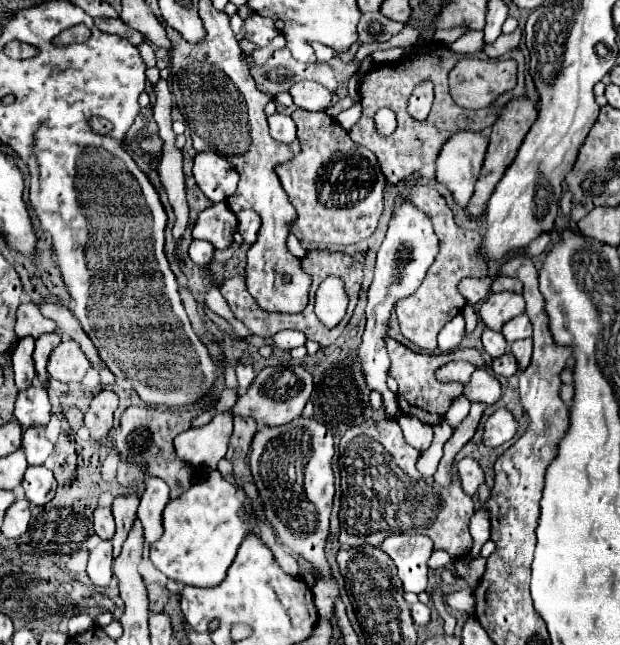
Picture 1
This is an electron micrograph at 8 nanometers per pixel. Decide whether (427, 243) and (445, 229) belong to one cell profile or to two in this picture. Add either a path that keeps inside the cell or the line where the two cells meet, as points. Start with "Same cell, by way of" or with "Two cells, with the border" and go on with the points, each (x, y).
Two cells, with the border (427, 271), (436, 261), (436, 256), (439, 252), (439, 238), (434, 232), (431, 220), (426, 214), (422, 213)

